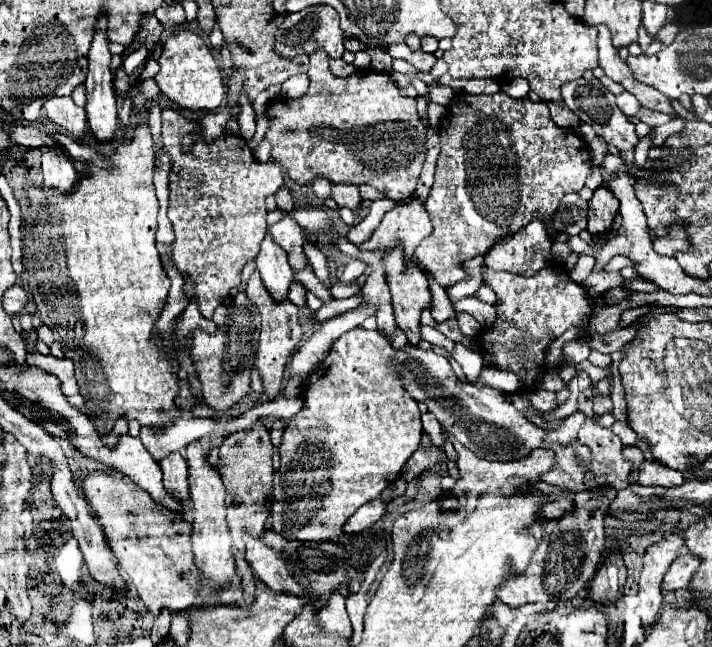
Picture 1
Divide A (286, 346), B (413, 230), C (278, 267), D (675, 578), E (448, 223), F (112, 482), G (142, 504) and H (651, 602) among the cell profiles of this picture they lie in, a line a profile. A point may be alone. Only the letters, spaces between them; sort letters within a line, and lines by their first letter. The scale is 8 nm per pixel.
A
B
C
D
E
F G
H

